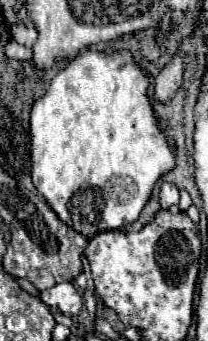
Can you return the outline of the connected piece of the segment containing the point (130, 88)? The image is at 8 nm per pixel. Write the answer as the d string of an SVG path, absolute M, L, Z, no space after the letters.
M86 50L84 54L78 54L74 60L70 60L50 82L46 94L42 96L42 100L36 100L30 112L30 134L32 134L32 150L30 150L30 158L32 158L32 182L36 186L36 190L44 196L44 200L48 202L48 206L58 214L58 218L62 222L66 222L70 228L74 228L76 232L84 234L86 238L92 238L100 232L106 230L120 230L124 224L132 224L140 218L140 212L144 208L144 204L148 202L154 184L170 170L174 170L176 166L176 148L172 138L160 128L158 116L150 104L150 98L146 96L150 86L150 76L148 72L138 66L134 62L132 52L128 50L112 50L112 52L102 52L102 50Z

